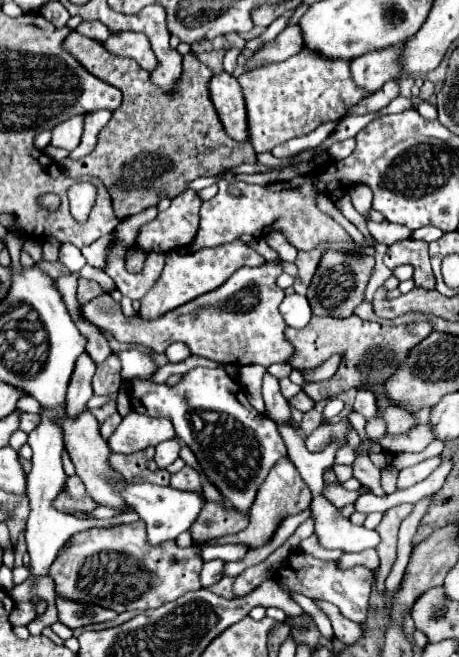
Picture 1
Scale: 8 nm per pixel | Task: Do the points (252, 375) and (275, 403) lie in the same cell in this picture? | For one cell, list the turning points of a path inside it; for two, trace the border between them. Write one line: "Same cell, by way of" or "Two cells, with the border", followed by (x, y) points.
Two cells, with the border (267, 372), (263, 376), (261, 388), (267, 414)

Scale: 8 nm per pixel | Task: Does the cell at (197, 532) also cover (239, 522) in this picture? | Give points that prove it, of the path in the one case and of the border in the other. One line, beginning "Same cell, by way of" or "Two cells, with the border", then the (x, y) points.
Same cell, by way of (229, 524)

